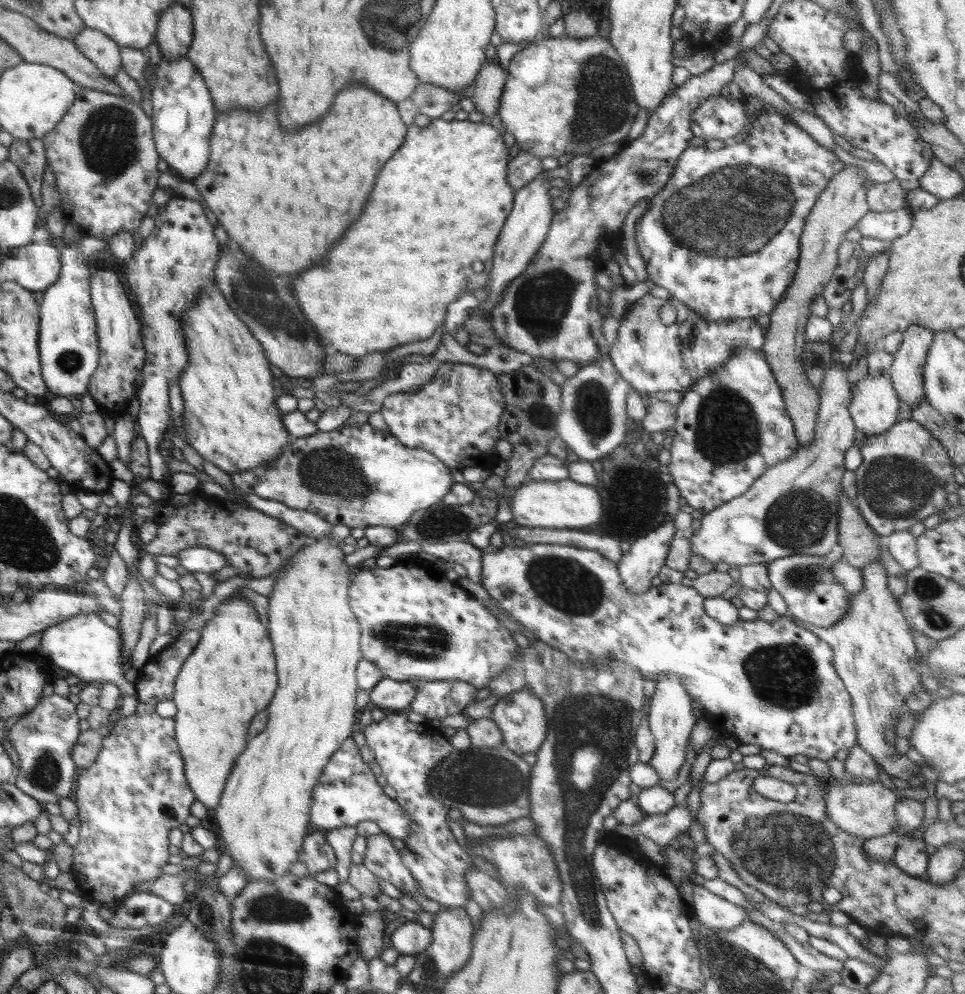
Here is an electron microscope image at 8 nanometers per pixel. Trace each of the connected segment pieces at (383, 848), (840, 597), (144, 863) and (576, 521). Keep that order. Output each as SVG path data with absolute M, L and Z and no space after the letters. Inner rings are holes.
M381 832L366 837L366 841L367 848L363 865L369 874L388 880L398 889L404 889L410 893L420 893L415 886L416 882L414 882L410 870L402 864L399 850L394 847L386 833Z
M790 554L768 562L768 576L771 586L776 588L788 605L789 613L796 619L822 628L836 625L847 610L850 594L834 578L830 567L836 561L826 556Z
M185 630L138 670L134 683L138 701L136 712L132 716L113 720L110 735L103 737L95 762L82 768L82 773L78 775L78 788L72 799L78 807L81 825L79 840L73 849L71 870L77 888L82 892L80 896L102 906L105 913L120 908L124 900L139 892L140 884L154 882L163 875L162 868L169 863L170 831L185 822L190 816L190 805L197 801L186 780L183 757L175 740L175 717L163 718L158 715L156 704L173 700L176 678L199 641L198 630Z
M570 479L561 481L535 481L522 483L510 502L516 524L528 528L574 529L596 524L602 514L602 502L594 486L580 484Z

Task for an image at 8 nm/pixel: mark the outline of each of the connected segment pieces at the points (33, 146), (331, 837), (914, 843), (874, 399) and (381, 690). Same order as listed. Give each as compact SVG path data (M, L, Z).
M41 138L14 139L9 149L9 160L20 168L21 174L29 181L34 203L40 209L42 207L41 187L43 175L47 170L48 162L45 156L43 140Z
M337 828L325 832L328 844L332 846L336 855L335 870L338 872L339 884L344 884L348 880L348 869L350 869L350 852L352 852L352 842L358 835L355 828Z
M903 833L892 861L902 871L910 875L925 876L927 873L929 855L923 838Z
M889 375L867 377L852 386L849 414L865 437L890 430L898 417L900 400Z
M384 677L370 692L370 700L378 708L389 710L406 709L414 699L413 681L398 681Z

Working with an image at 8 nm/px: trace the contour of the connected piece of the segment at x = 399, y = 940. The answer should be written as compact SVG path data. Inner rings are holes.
M406 921L400 928L396 928L390 937L390 946L401 954L416 955L430 945L431 930L414 921Z

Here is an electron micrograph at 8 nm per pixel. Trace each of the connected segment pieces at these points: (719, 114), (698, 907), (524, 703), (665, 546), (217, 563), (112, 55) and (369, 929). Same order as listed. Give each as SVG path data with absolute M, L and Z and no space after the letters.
M723 93L702 101L692 114L694 137L700 137L706 142L714 139L730 143L733 141L733 137L738 136L747 124L748 119L742 101L733 97L727 98Z
M694 886L692 909L693 915L698 917L700 923L712 929L734 929L746 919L746 911L736 904L717 896L704 888L704 886Z
M522 688L510 695L504 695L494 705L490 717L500 729L503 744L511 752L521 756L535 754L546 738L546 714L544 704L529 688Z
M667 515L656 530L634 540L629 551L618 560L617 570L622 586L626 586L630 594L644 594L655 584L658 571L665 565L674 531L674 519Z
M196 546L176 553L175 558L183 569L190 572L213 573L226 566L224 556L220 556L216 550Z
M85 27L73 38L73 41L77 43L82 54L91 59L108 77L115 78L116 73L123 68L121 46L99 30Z
M365 910L359 917L358 938L361 956L367 963L384 951L385 925L380 911Z

